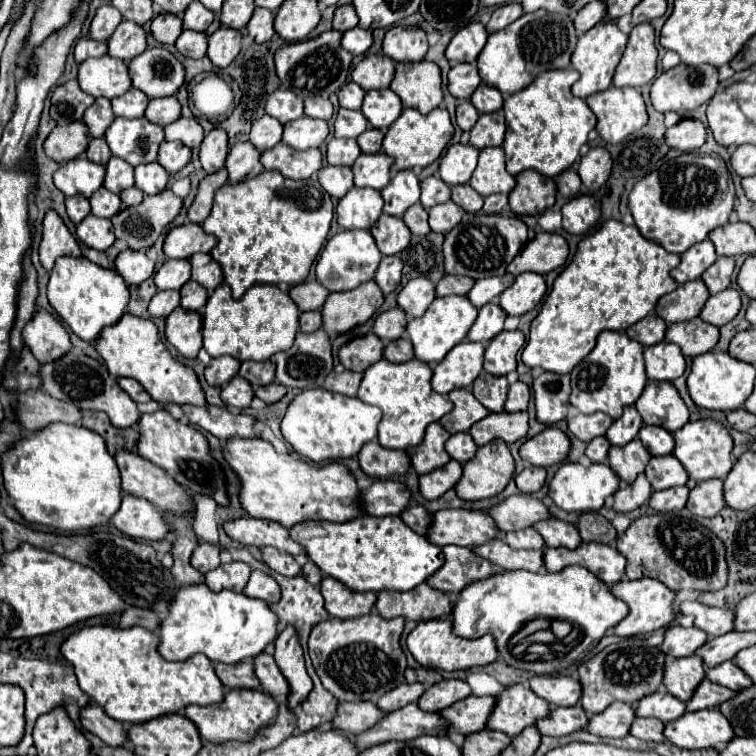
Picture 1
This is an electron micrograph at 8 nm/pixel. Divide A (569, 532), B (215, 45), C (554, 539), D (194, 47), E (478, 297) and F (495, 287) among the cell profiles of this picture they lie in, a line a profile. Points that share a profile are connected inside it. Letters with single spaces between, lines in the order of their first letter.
A C
B
D
E F

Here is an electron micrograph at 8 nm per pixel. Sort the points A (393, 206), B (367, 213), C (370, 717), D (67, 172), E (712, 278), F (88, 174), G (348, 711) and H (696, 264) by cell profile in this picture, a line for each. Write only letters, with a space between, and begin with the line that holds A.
A
B
C G
D F
E
H

